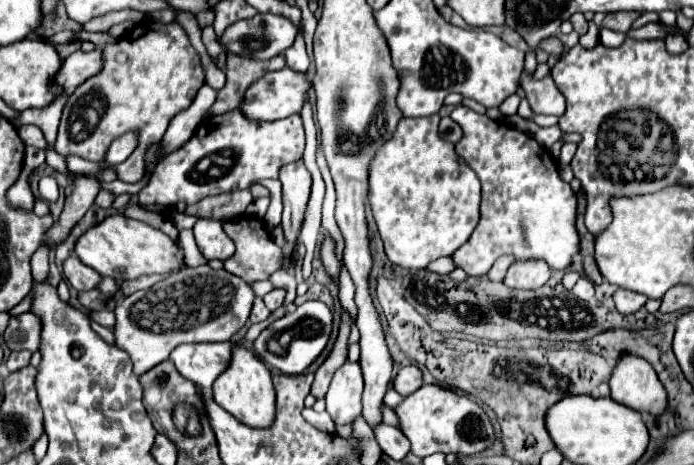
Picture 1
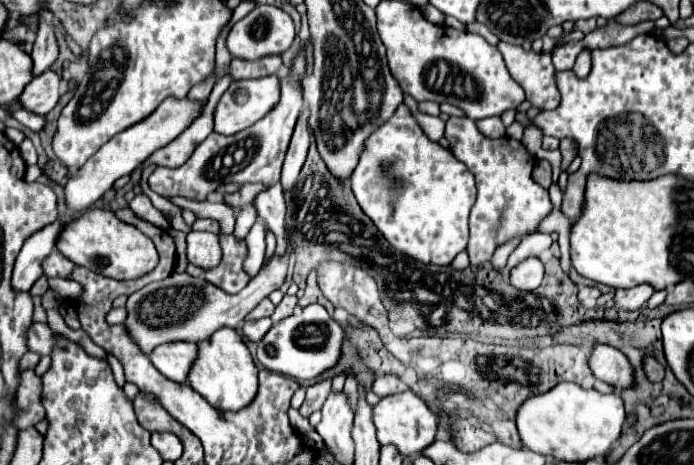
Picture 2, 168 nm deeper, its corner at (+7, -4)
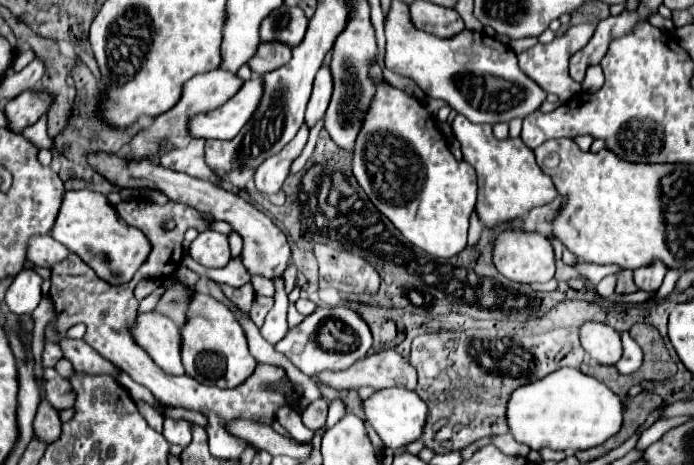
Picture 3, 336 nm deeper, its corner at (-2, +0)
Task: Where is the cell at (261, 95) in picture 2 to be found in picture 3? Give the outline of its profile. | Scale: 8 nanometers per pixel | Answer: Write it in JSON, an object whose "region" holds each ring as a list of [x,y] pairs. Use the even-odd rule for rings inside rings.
{"region":[[[251,78],[243,84],[243,88],[227,100],[221,108],[213,112],[203,112],[189,120],[189,134],[191,138],[203,140],[231,140],[237,132],[247,124],[251,114],[255,112],[263,92],[261,78]]]}

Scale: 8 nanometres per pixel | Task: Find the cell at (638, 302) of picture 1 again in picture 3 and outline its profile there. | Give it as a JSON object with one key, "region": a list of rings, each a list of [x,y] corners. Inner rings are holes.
{"region":[[[659,260],[653,264],[647,264],[645,268],[637,268],[637,272],[635,272],[637,288],[639,290],[659,290],[667,270],[669,268],[665,268],[665,264],[661,264]]]}

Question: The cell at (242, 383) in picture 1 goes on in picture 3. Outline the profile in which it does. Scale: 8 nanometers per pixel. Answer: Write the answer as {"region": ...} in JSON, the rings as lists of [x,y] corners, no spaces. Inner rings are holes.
{"region":[[[197,288],[193,290],[189,308],[185,312],[185,324],[181,326],[181,360],[185,372],[197,382],[219,388],[239,386],[253,374],[257,366],[255,358],[249,354],[245,332],[231,310]]]}

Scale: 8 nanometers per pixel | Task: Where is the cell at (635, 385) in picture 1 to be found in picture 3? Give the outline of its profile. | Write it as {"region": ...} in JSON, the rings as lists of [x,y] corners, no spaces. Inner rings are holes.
{"region":[[[585,322],[579,328],[581,346],[589,354],[593,364],[617,364],[621,358],[619,332],[601,322]]]}

